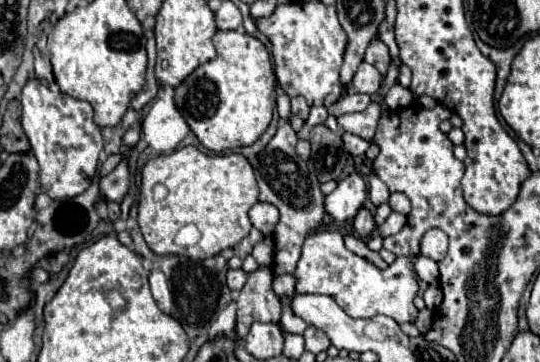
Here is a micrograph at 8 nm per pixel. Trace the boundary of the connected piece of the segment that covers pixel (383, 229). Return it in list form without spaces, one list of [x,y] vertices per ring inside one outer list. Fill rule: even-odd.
[[[391,212],[391,216],[377,228],[377,232],[379,232],[381,238],[387,238],[387,236],[391,236],[391,234],[397,234],[397,232],[403,228],[405,222],[407,222],[407,218],[405,218],[403,214]]]

